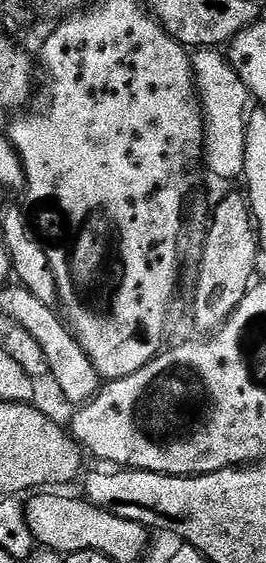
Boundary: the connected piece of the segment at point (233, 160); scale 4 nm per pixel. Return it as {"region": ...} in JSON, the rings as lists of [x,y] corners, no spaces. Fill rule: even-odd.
{"region":[[[197,49],[191,55],[191,60],[196,93],[204,115],[203,165],[208,165],[209,172],[216,178],[239,179],[246,164],[245,120],[250,109],[250,95],[246,84],[242,84],[238,72],[219,49]]]}

